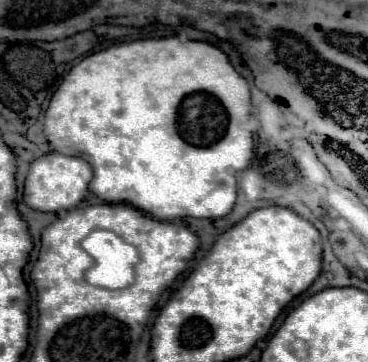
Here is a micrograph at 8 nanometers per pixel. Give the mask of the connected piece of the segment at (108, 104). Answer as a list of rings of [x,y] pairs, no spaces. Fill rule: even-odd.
[[[176,36],[172,38],[158,38],[158,40],[136,40],[128,44],[116,44],[108,50],[90,54],[80,64],[76,64],[68,76],[62,80],[60,88],[54,92],[48,110],[44,114],[44,134],[54,152],[84,158],[92,170],[94,178],[88,186],[92,194],[102,198],[104,202],[124,202],[132,204],[138,210],[160,218],[160,220],[174,220],[174,218],[220,218],[226,216],[236,200],[236,174],[244,170],[254,154],[254,140],[252,132],[248,130],[250,118],[250,88],[248,82],[230,66],[226,54],[206,42],[180,42]]]

